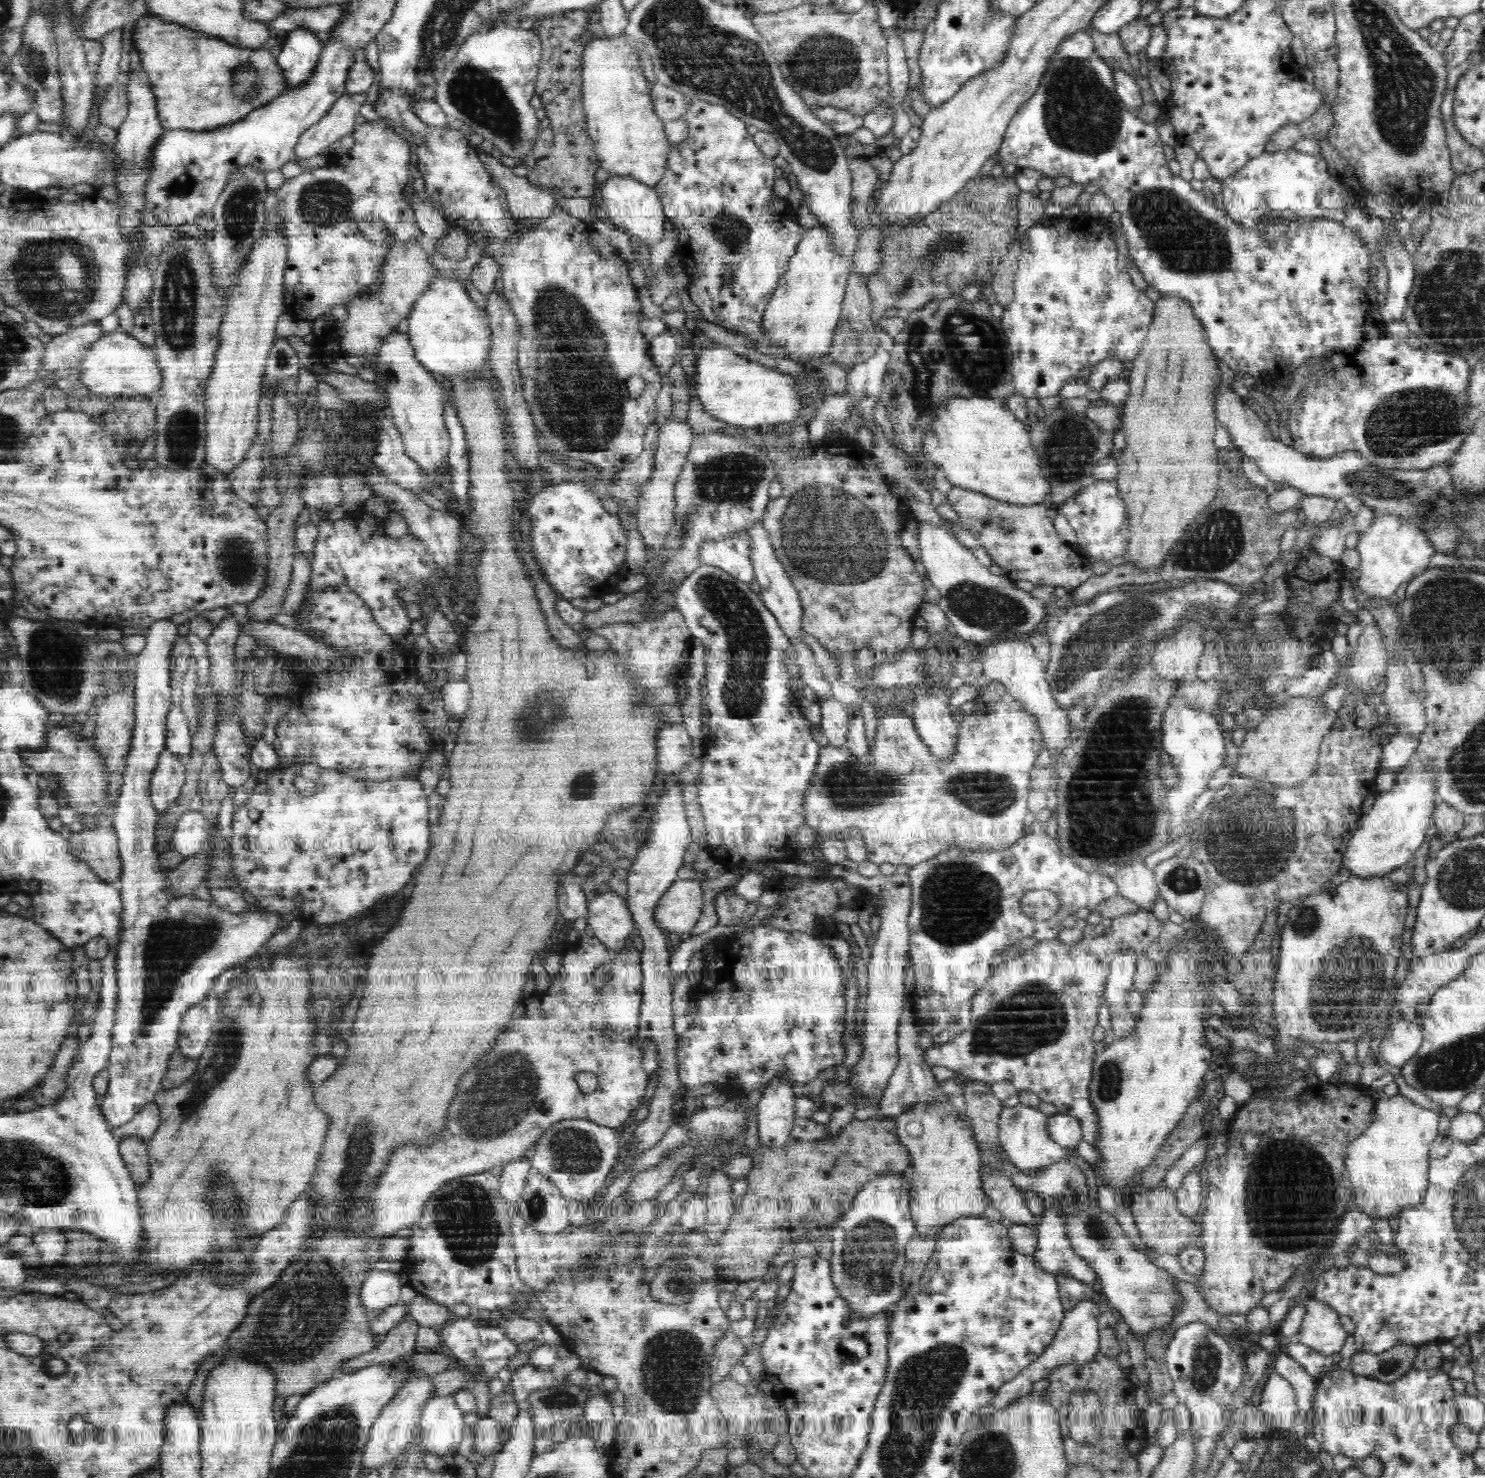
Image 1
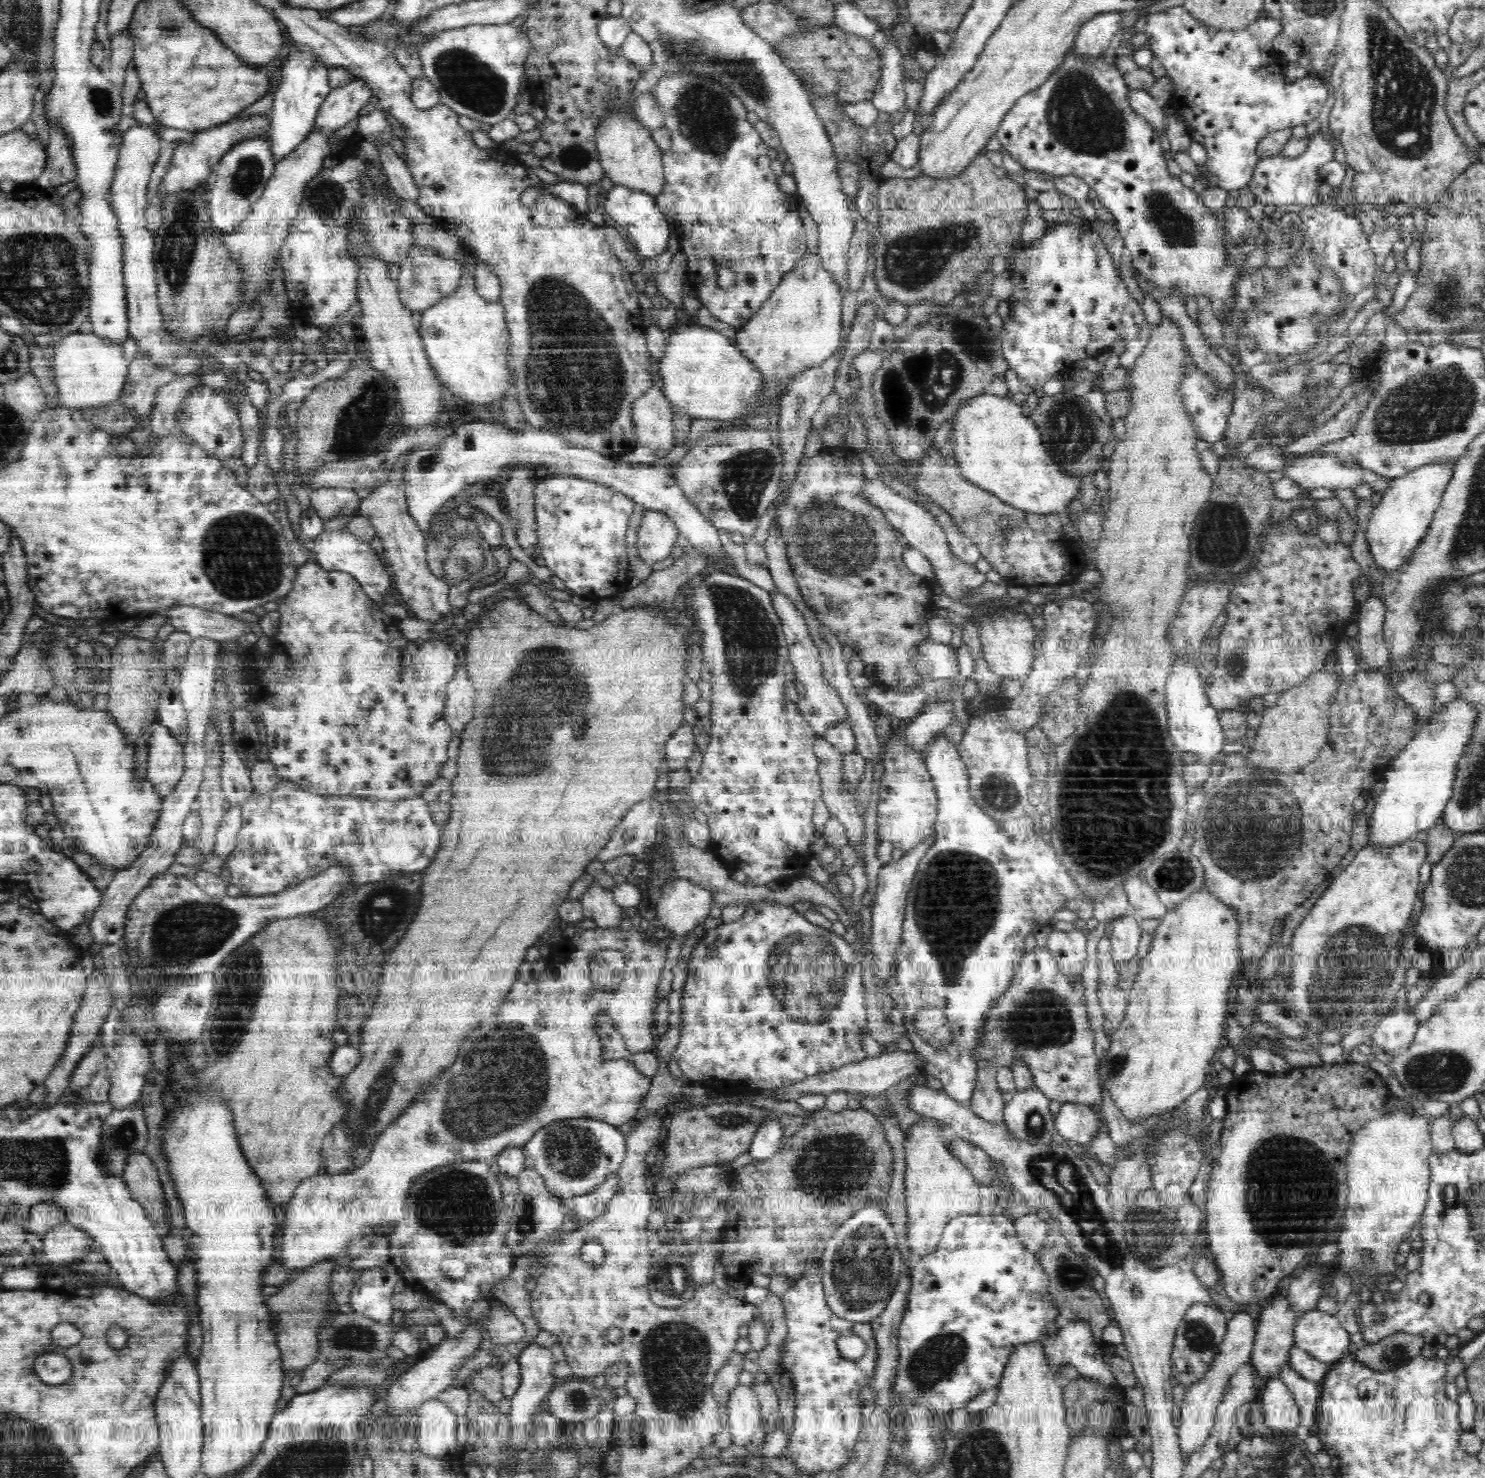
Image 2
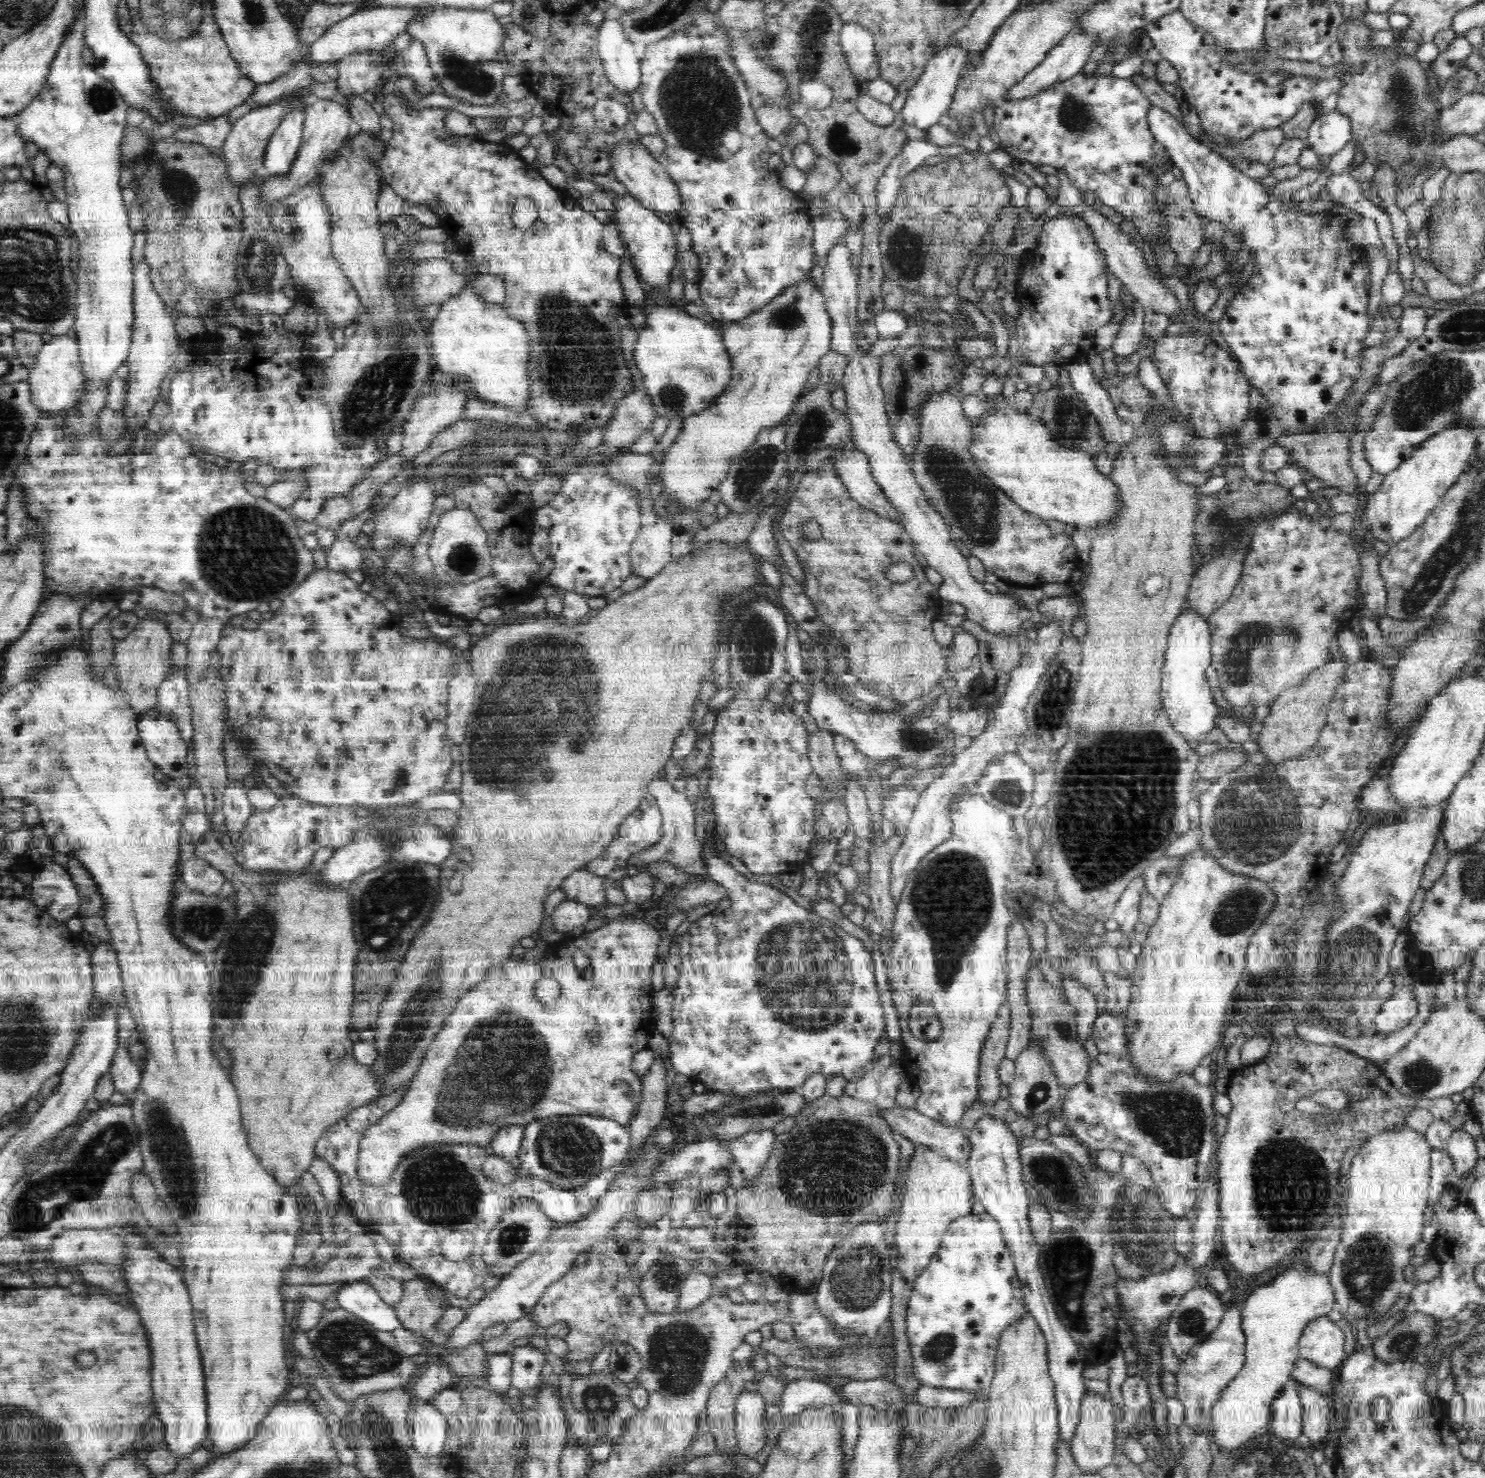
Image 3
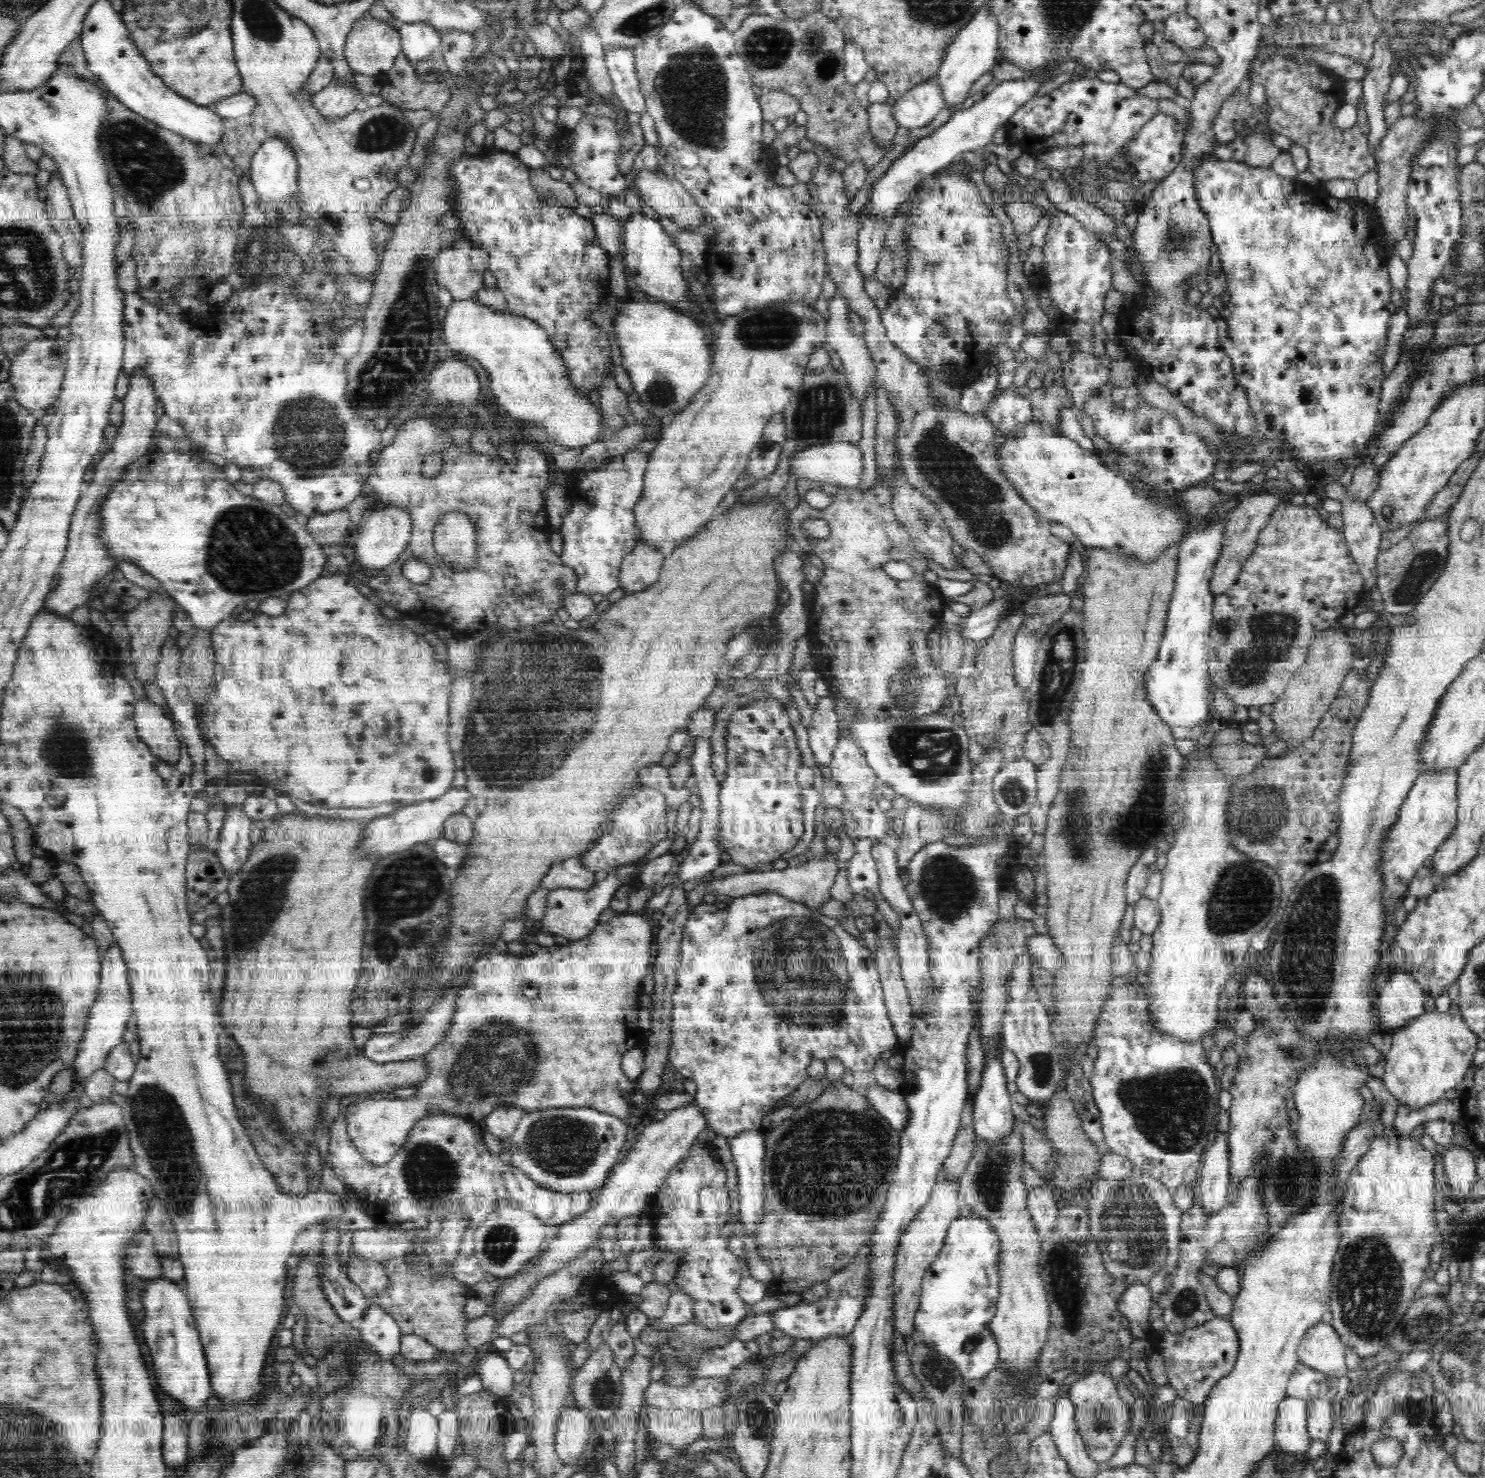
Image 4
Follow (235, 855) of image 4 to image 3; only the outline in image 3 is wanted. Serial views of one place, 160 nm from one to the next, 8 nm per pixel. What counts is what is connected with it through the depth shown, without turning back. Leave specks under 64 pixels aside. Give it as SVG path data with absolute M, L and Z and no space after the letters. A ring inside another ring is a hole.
M230 780L223 789L222 812L226 817L224 824L229 829L230 841L235 842L235 838L246 828L253 808L248 800L248 789L242 781Z

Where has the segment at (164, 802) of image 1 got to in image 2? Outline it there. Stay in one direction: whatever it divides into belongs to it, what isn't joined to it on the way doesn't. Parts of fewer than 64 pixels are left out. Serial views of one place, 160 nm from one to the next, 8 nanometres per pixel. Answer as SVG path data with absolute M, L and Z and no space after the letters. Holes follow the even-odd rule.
M158 720L148 726L146 739L149 755L146 777L155 785L155 791L160 796L168 796L185 771L184 747Z

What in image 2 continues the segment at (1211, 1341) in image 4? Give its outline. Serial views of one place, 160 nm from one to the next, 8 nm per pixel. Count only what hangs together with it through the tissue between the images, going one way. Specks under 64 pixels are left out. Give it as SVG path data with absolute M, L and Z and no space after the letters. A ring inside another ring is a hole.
M1250 1311L1229 1315L1224 1340L1220 1342L1216 1358L1208 1366L1208 1372L1204 1372L1204 1376L1200 1380L1196 1380L1194 1384L1187 1387L1184 1400L1182 1400L1181 1424L1177 1428L1182 1453L1190 1455L1198 1451L1206 1443L1214 1426L1217 1408L1228 1386L1230 1377L1240 1366L1251 1360L1254 1338L1256 1338L1256 1319L1252 1317Z

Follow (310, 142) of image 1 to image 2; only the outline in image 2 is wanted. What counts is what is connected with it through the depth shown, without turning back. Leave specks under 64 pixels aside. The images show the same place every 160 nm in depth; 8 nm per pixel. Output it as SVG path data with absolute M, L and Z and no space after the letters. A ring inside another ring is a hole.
M362 79L350 81L340 88L334 88L326 96L315 120L320 132L334 132L348 126L369 106L371 87Z

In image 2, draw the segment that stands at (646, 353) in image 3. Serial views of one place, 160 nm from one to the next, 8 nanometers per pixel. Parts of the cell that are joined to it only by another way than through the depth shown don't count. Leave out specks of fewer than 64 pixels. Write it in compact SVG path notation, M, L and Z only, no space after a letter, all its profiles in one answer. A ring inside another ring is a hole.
M680 326L672 330L665 356L660 362L660 378L672 412L684 412L693 419L736 420L736 416L744 416L748 408L756 408L756 404L760 404L760 396L764 396L764 391L760 391L760 371L756 370L752 361L720 331L704 326Z

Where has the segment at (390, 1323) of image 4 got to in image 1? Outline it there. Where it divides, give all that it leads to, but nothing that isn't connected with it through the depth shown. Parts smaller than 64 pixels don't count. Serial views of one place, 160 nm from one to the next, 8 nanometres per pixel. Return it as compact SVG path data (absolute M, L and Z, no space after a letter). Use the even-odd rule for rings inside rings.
M372 1269L360 1288L361 1303L369 1313L385 1310L401 1300L399 1273Z

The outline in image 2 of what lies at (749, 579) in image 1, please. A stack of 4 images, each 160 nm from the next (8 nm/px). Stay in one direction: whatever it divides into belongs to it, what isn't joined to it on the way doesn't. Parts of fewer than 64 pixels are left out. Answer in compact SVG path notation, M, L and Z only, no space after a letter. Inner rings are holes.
M466 422L461 424L454 434L446 437L440 444L426 450L416 448L409 453L404 487L406 487L406 503L410 515L418 523L422 532L428 534L432 516L445 502L459 499L466 484L494 479L504 464L512 466L530 464L530 466L558 466L558 474L570 474L584 480L604 484L629 496L635 503L646 509L655 510L669 516L679 533L688 538L688 542L699 552L712 558L712 568L736 572L732 558L724 551L718 529L699 513L686 495L680 491L675 477L670 477L666 469L659 463L632 465L621 462L618 457L608 458L590 448L582 448L563 444L560 434L550 432L546 428L534 428L525 423L522 428L502 428L502 422L484 424L484 422Z

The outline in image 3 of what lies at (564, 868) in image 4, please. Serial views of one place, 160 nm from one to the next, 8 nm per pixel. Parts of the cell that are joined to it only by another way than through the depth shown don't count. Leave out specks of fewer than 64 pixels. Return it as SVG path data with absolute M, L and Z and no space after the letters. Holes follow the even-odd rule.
M587 868L577 869L566 876L560 888L568 900L581 902L594 909L608 908L606 906L606 892L602 887L604 877L591 873Z

